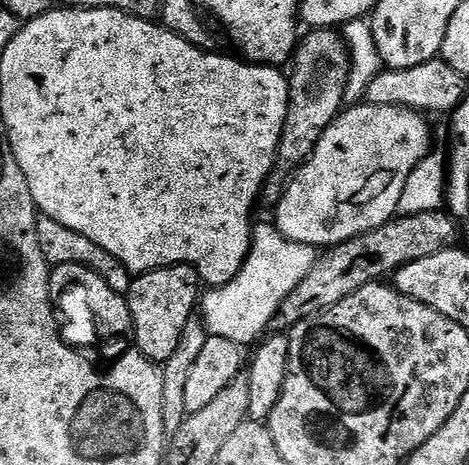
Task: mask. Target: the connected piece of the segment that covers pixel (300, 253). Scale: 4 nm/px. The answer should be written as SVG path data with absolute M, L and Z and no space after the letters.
M257 223L252 230L252 245L242 270L226 286L213 288L203 293L198 312L208 329L209 336L230 338L241 346L255 345L273 325L278 310L294 286L310 274L318 252L309 244L296 244L286 239L275 223Z

